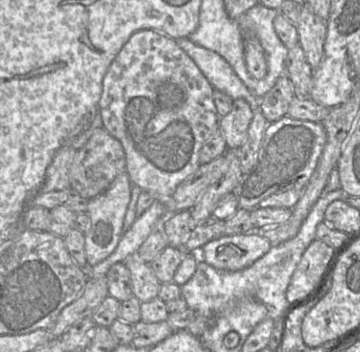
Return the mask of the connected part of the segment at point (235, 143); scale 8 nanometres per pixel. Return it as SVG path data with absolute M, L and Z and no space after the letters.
M242 98L233 101L230 112L219 119L227 149L239 149L247 140L248 128L254 116L248 102Z

